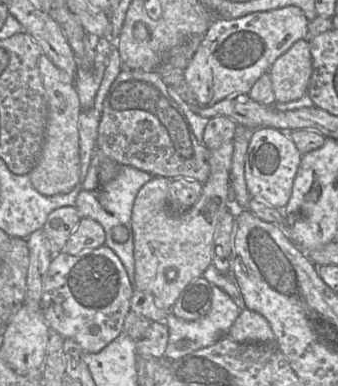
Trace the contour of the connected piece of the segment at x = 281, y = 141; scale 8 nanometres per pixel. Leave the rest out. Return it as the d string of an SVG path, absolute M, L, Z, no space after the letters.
M261 127L251 131L244 173L251 197L274 208L286 207L292 195L301 159L302 154L288 133L272 127Z

